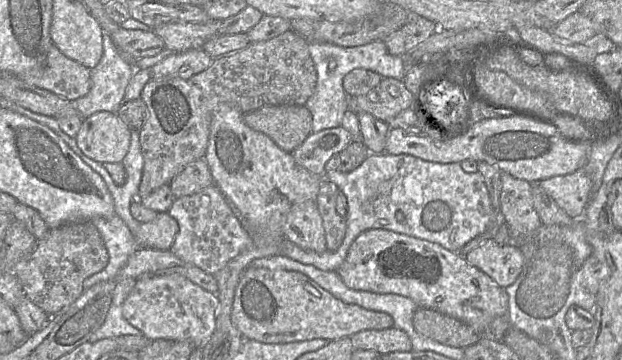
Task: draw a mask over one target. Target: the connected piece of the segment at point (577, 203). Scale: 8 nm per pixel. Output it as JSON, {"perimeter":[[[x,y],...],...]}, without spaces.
{"perimeter":[[[584,167],[571,174],[541,180],[538,184],[572,219],[582,217],[592,187]]]}

